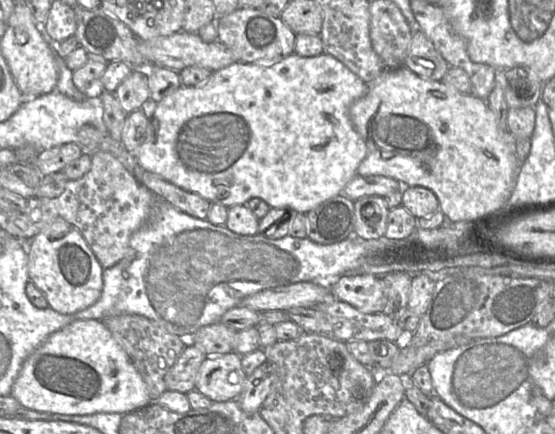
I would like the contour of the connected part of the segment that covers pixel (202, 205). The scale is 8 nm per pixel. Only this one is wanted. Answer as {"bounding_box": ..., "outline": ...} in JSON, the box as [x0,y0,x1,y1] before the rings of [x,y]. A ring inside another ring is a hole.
{"bounding_box":[133,159,212,219],"outline":[[[134,159],[133,175],[155,197],[163,199],[175,208],[199,219],[206,219],[212,203],[199,194],[186,191],[157,174],[147,171]]]}

